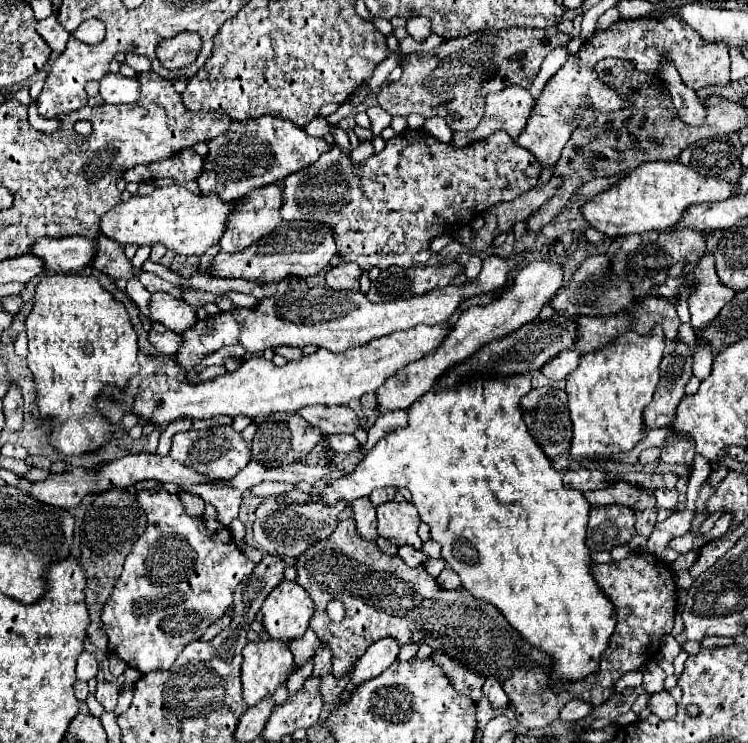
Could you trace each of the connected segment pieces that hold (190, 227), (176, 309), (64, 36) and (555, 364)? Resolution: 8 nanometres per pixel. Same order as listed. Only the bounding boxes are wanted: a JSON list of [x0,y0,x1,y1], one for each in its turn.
[[102,185,238,257],[150,293,196,333],[36,13,70,53],[542,349,582,381]]

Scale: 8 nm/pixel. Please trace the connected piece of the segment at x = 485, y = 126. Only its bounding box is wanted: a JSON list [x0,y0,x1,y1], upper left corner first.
[474,87,534,139]

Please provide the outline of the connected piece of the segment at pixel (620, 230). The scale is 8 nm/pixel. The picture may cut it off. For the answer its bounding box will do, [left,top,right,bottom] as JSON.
[582,161,732,237]

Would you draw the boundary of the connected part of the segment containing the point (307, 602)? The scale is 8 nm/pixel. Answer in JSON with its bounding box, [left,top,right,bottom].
[262,581,314,641]

